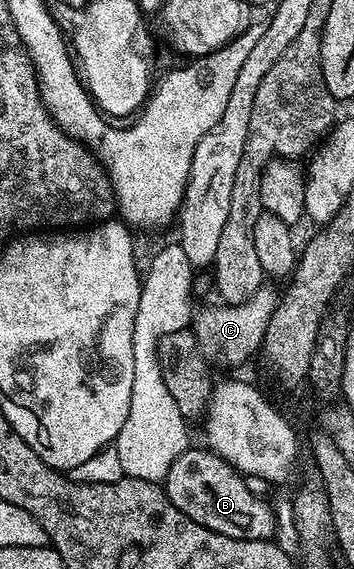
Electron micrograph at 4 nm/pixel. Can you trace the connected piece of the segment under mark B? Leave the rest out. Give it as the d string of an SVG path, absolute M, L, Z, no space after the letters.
M201 448L185 449L172 463L172 467L168 467L164 482L168 499L181 513L220 535L249 541L271 540L274 536L274 510L271 502L257 497L246 486L247 478L223 457L209 448Z

